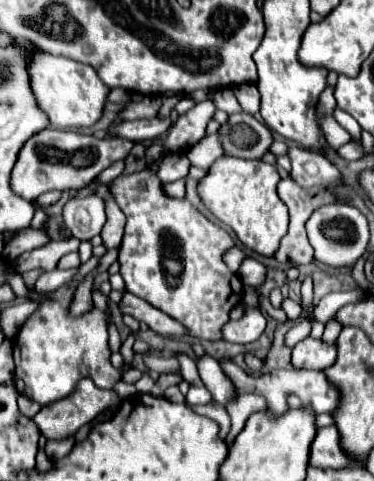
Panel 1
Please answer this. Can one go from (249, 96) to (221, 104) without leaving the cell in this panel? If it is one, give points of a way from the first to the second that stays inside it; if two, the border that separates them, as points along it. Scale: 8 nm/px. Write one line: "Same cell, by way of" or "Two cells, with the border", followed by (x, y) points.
Two cells, with the border (231, 89), (235, 94), (235, 97), (238, 99), (240, 106), (242, 106), (243, 111)

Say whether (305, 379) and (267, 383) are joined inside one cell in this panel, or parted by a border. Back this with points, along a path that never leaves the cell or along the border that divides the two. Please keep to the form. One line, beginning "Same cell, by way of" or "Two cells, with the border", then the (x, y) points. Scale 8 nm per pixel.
Same cell, by way of (286, 382)

